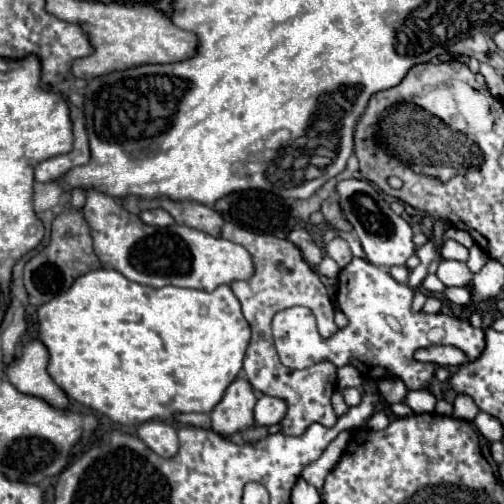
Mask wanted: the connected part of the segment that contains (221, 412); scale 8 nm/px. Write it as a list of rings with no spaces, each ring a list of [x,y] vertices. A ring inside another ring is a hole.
[[[237,376],[225,390],[221,402],[211,412],[211,426],[217,434],[229,436],[233,432],[245,430],[255,424],[253,408],[257,404],[257,396],[249,382]]]

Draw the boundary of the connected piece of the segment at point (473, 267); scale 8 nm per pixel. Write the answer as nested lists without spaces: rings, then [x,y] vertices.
[[[475,244],[475,246],[471,248],[471,256],[469,256],[469,260],[467,260],[467,266],[469,266],[469,270],[471,270],[473,274],[477,274],[477,272],[487,264],[487,260],[489,260],[489,256]]]

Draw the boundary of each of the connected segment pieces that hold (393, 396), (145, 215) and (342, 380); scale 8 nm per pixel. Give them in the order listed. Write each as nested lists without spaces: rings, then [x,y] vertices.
[[[383,378],[377,382],[381,394],[385,396],[387,402],[401,402],[403,396],[407,394],[407,386],[399,378]]]
[[[155,208],[155,210],[145,210],[139,214],[139,218],[145,222],[145,224],[151,224],[151,226],[171,226],[173,224],[173,218],[169,212],[161,210],[161,208]]]
[[[341,366],[339,370],[337,370],[337,386],[339,388],[347,388],[347,386],[355,386],[355,388],[359,388],[363,384],[363,378],[361,378],[361,374],[353,368],[353,366]]]

